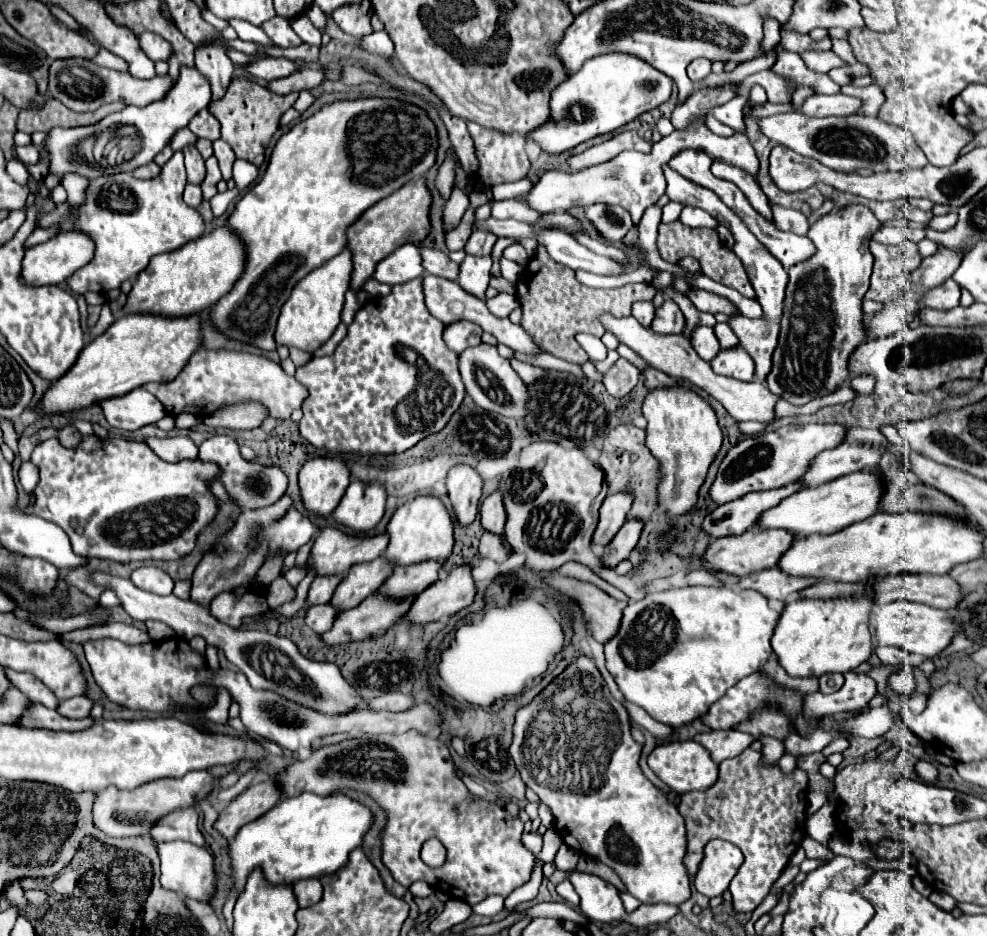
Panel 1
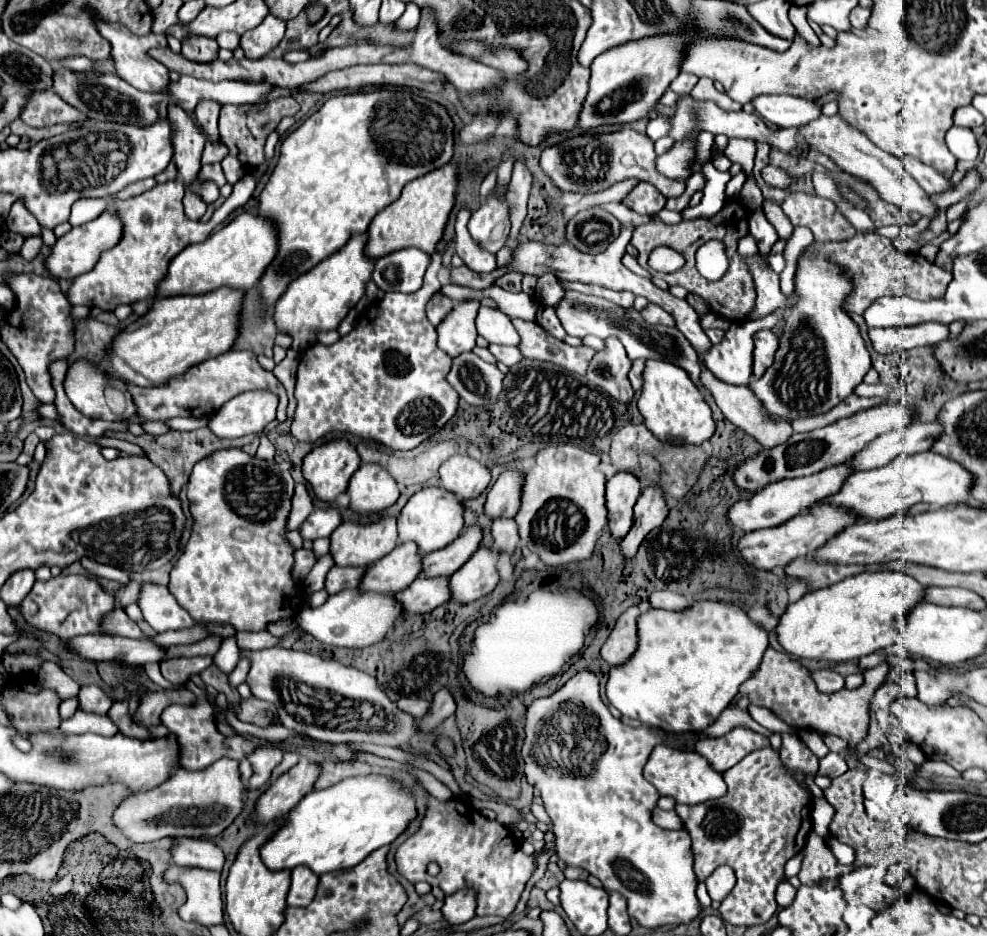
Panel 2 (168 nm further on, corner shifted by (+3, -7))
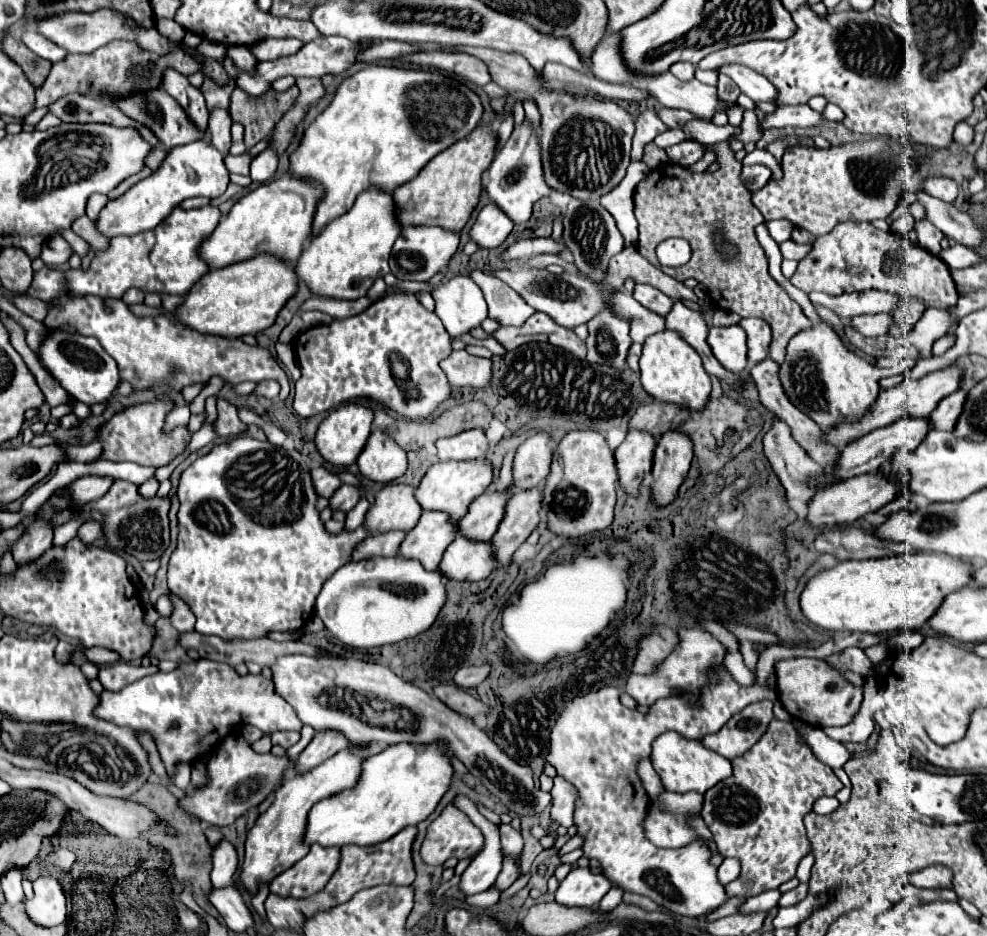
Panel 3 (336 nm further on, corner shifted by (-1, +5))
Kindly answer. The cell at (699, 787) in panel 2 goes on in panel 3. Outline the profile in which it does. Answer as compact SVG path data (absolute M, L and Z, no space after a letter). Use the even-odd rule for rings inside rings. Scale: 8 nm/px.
M669 731L665 735L659 735L653 741L653 751L651 751L651 763L655 767L655 771L659 773L663 787L667 791L677 791L677 793L685 793L685 791L697 791L697 793L705 793L707 789L711 789L713 785L717 785L719 781L727 779L731 773L731 763L729 759L721 757L715 751L709 751L703 747L701 741L691 741L691 739L683 739L681 735Z

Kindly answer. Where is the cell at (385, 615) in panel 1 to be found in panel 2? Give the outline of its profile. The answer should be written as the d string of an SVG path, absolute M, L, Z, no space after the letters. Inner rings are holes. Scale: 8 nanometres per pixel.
M419 577L409 585L409 589L399 591L397 599L405 603L407 615L433 611L451 599L449 577Z

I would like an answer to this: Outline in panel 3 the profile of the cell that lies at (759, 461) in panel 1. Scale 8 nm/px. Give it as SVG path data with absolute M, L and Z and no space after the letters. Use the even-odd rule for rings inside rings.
M947 367L941 371L929 373L919 381L905 379L897 387L881 391L881 395L877 397L877 403L873 403L873 411L869 411L869 415L861 415L861 419L855 419L853 423L839 423L839 427L835 427L831 431L823 431L821 435L825 435L825 443L831 443L833 447L843 447L849 441L855 441L857 437L867 435L869 431L873 431L877 427L885 427L889 423L895 423L897 419L903 419L905 415L929 415L943 397L951 395L959 387L959 377L961 377L959 369Z

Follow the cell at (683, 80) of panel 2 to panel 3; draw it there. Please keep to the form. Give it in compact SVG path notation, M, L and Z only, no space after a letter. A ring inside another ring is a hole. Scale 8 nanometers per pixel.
M679 61L679 63L675 63L669 71L671 71L677 79L681 79L681 81L689 81L689 79L693 79L695 65L693 65L693 63L683 63L683 61Z

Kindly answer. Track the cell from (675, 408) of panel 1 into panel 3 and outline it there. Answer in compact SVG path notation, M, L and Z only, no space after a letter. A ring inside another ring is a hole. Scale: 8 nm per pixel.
M663 331L649 337L643 343L643 355L639 365L641 365L643 389L653 399L665 401L665 403L677 403L691 411L703 411L707 407L709 393L711 393L711 379L703 371L699 353L691 345L687 345L679 333Z

